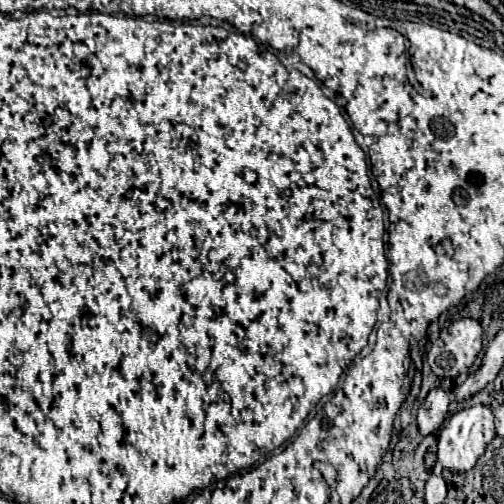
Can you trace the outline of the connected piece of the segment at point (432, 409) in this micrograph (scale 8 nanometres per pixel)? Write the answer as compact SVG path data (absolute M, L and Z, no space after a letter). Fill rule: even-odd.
M440 387L432 389L426 395L424 405L418 409L418 431L422 435L430 435L438 431L438 427L448 415L448 405L450 405L450 395Z

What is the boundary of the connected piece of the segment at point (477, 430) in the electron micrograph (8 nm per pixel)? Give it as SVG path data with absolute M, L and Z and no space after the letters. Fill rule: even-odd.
M474 405L470 409L462 409L458 413L454 413L448 421L448 425L442 429L440 437L438 437L438 463L444 469L456 471L456 473L466 473L470 471L478 457L484 453L486 445L494 439L494 415L488 407L484 405Z

